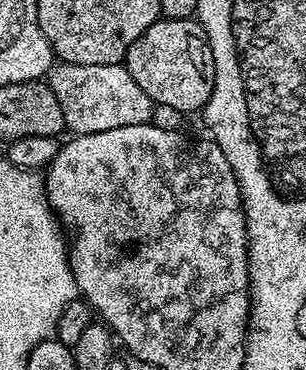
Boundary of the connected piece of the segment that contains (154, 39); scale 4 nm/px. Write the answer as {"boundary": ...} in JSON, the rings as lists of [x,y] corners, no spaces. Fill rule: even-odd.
{"boundary":[[[160,18],[155,20],[153,26],[149,26],[149,30],[145,30],[145,34],[141,34],[141,38],[137,38],[133,42],[133,46],[129,46],[125,67],[129,70],[129,74],[133,74],[133,82],[137,82],[137,86],[141,86],[141,90],[145,90],[145,94],[149,94],[152,105],[173,106],[173,110],[184,114],[198,113],[202,110],[209,102],[215,89],[213,50],[209,46],[205,30],[195,18],[189,20]]]}

